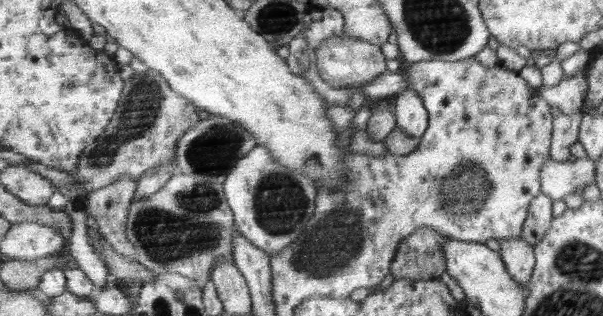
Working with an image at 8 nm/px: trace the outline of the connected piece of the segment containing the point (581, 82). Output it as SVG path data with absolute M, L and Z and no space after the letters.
M583 71L576 72L555 85L540 85L537 91L546 103L559 108L561 114L573 115L581 109L586 94L586 77Z

